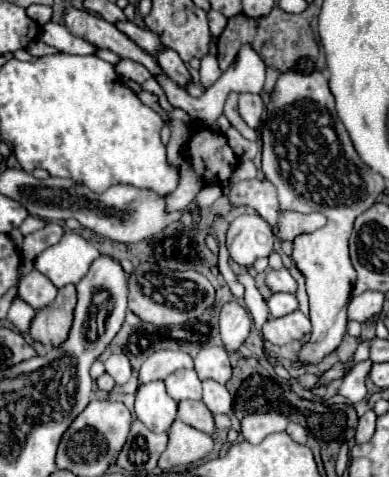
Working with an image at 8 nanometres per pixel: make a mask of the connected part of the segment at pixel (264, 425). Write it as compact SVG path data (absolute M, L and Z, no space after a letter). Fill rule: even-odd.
M266 412L266 414L248 414L242 418L242 428L240 434L250 442L250 444L260 444L266 436L274 432L284 432L286 430L286 416L280 412Z

